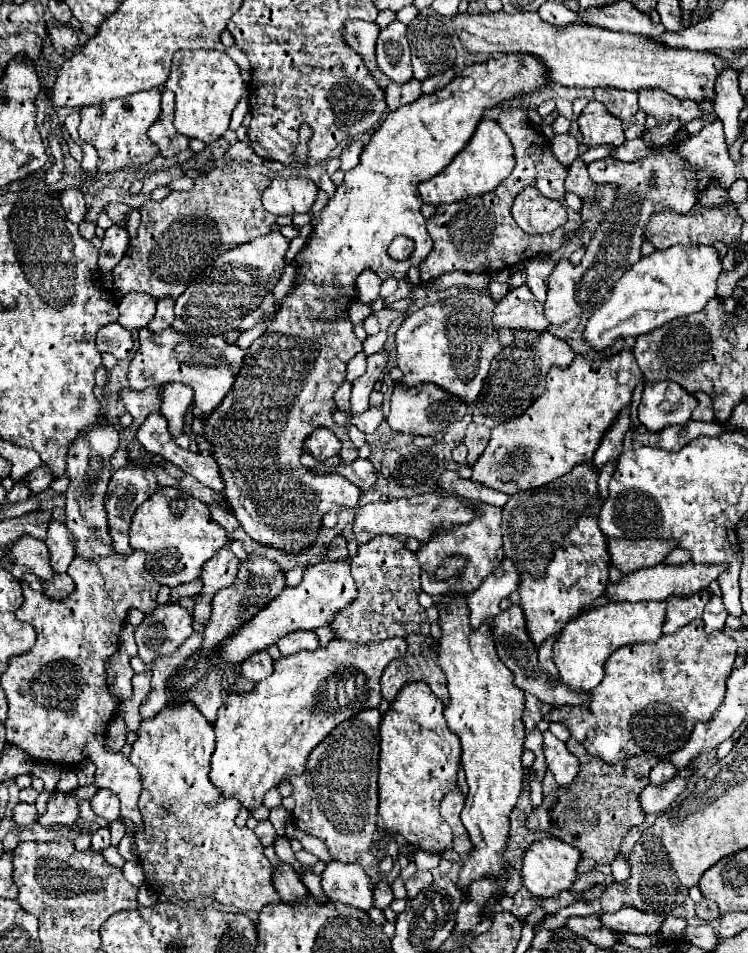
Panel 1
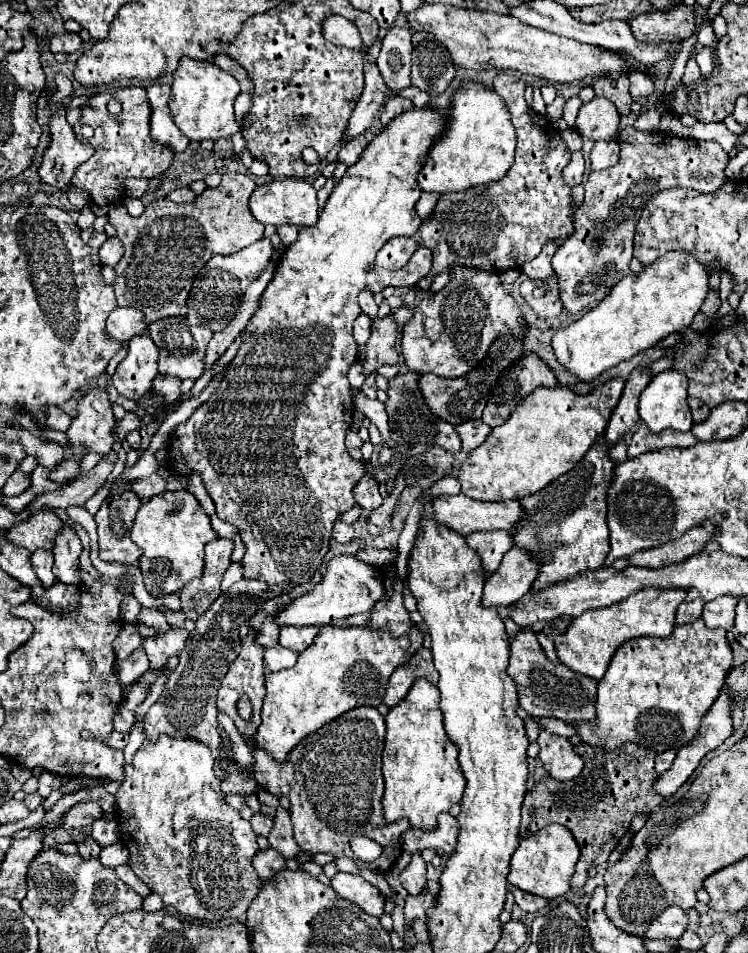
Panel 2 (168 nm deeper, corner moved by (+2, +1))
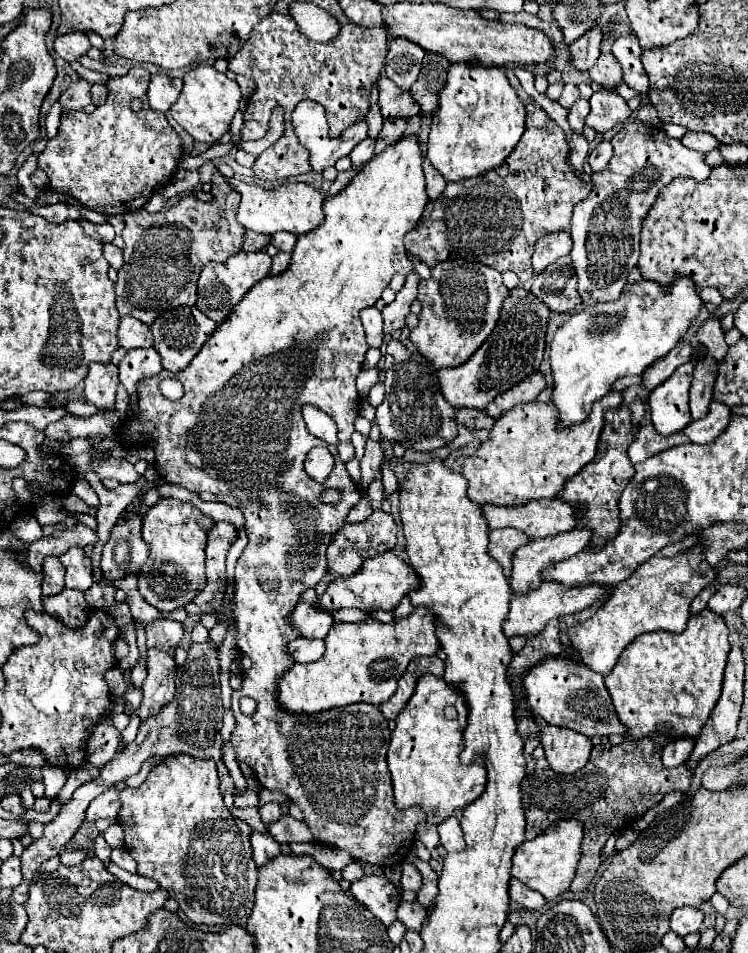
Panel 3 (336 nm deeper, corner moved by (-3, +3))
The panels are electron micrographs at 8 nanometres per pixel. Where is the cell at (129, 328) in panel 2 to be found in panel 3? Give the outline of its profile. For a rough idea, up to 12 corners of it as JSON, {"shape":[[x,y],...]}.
{"shape":[[124,315],[118,325],[120,347],[152,347],[150,327]]}

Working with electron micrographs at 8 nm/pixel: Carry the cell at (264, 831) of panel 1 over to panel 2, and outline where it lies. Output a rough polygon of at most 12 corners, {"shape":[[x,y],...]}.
{"shape":[[255,813],[251,817],[253,831],[267,837],[273,819],[269,815]]}

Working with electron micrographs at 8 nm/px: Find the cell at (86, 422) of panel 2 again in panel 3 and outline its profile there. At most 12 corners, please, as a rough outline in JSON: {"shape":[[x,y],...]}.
{"shape":[[90,363],[84,399],[114,411],[118,367]]}

